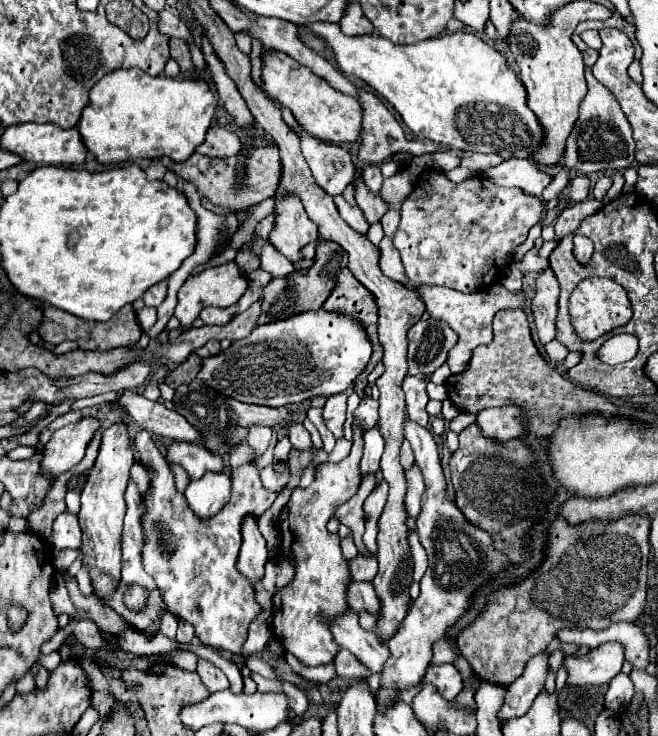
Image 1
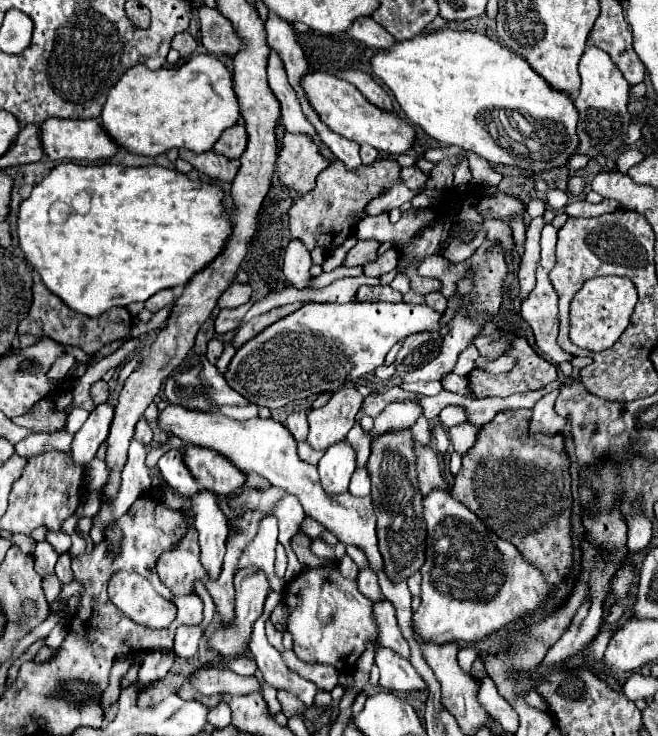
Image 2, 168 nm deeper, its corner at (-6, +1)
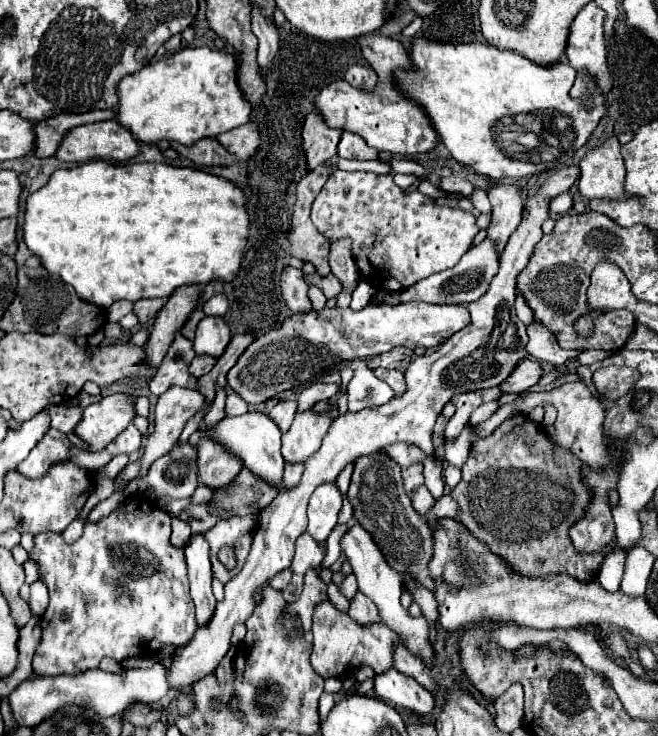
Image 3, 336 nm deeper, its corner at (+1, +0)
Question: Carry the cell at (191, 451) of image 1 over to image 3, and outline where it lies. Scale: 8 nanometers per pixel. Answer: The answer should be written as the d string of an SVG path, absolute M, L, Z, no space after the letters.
M204 438L198 444L198 470L200 482L210 488L222 488L222 484L230 484L234 476L242 470L244 462L222 444L212 438Z

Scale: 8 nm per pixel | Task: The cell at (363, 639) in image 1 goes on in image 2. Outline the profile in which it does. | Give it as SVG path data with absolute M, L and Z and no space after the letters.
M377 647L375 653L375 665L381 671L379 685L391 689L391 691L417 691L425 689L425 683L421 675L413 669L411 661L397 655L389 647Z

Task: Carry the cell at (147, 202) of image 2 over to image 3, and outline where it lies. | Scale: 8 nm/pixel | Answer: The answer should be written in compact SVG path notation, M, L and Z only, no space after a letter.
M104 160L86 162L70 170L56 170L50 178L50 182L40 188L38 192L28 196L26 202L26 222L24 222L24 242L28 248L40 256L42 264L48 268L48 272L60 274L66 284L70 284L78 296L90 304L96 304L100 308L108 308L114 300L130 300L136 302L140 298L168 298L172 292L180 286L190 284L208 284L212 280L220 282L232 282L240 270L242 256L246 252L246 240L250 230L250 220L246 212L246 196L244 192L234 186L230 180L196 170L196 168L180 168L170 164L142 164L142 162L128 162L128 164L110 164Z

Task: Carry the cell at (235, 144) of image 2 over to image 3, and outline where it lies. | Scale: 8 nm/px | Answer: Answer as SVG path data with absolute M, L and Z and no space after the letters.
M244 124L218 136L220 144L238 160L250 160L260 146L260 132L256 124Z

